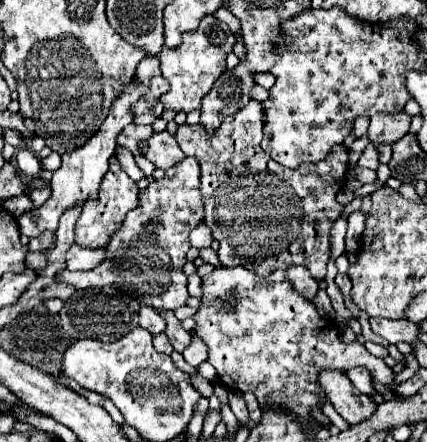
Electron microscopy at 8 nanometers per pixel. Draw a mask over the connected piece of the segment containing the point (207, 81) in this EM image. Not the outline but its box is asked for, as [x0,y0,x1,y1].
[159,16,235,114]

